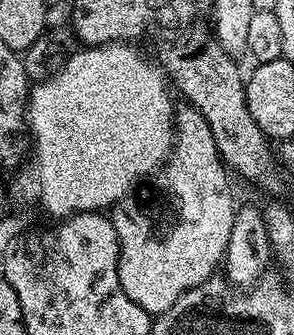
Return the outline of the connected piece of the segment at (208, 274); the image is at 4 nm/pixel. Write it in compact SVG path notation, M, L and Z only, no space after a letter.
M191 105L178 110L175 115L175 134L171 158L164 164L165 195L141 195L130 193L112 208L117 243L121 246L121 259L117 262L119 285L135 305L139 305L150 317L162 315L183 293L198 287L203 281L214 278L213 271L222 266L231 225L238 208L233 205L233 191L229 188L230 172L221 161L221 154L211 137L207 121Z

